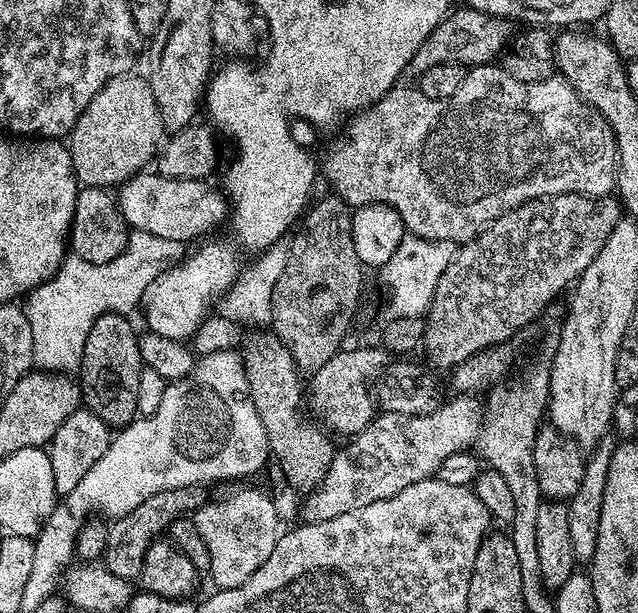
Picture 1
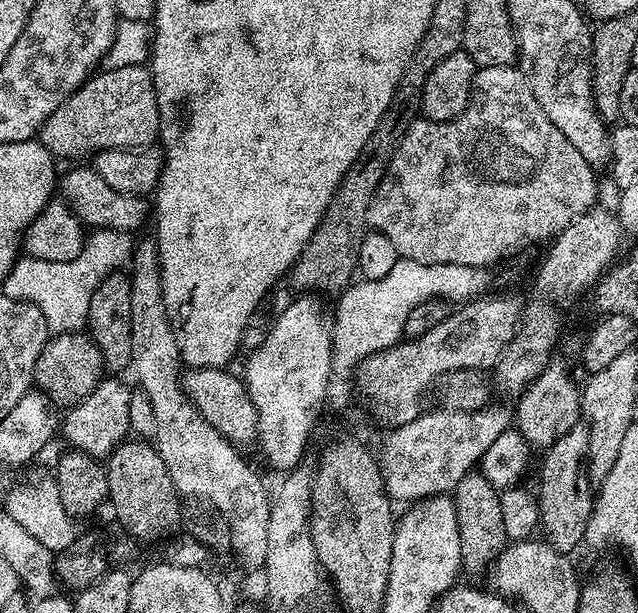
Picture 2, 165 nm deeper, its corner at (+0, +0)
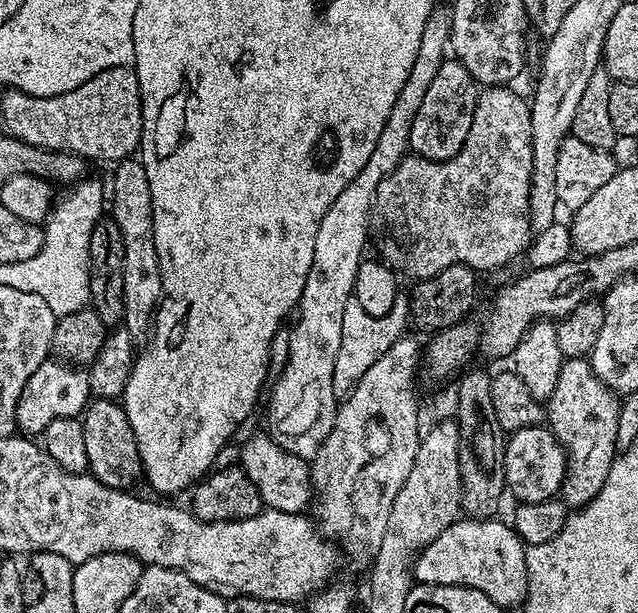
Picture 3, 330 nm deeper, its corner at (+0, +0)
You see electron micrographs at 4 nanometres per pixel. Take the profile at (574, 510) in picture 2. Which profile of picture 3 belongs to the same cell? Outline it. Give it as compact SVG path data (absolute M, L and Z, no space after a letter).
M584 358L563 361L558 384L546 401L546 424L564 446L568 456L566 474L560 496L569 509L584 508L602 490L610 466L618 455L618 422L621 401L592 373L592 365Z

